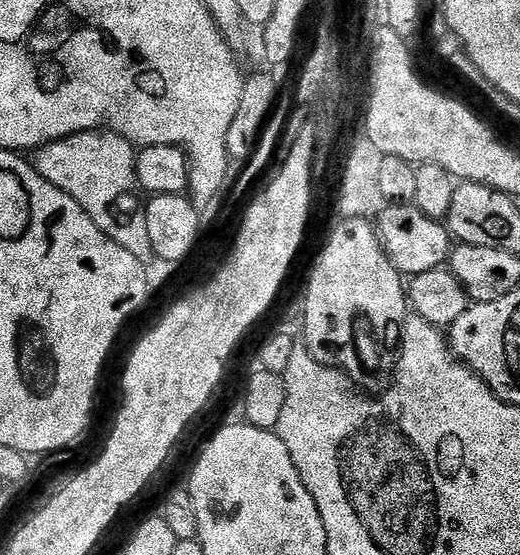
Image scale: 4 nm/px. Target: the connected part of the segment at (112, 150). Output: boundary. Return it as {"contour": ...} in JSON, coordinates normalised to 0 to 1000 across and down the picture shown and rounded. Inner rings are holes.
{"contour":[[[202,232],[163,236],[110,250],[104,258],[94,258],[90,265],[73,267],[62,286],[69,306],[94,330],[108,333],[108,341],[123,341],[123,348],[131,348],[131,355],[138,355],[138,362],[146,362],[146,369],[154,369],[154,377],[162,377],[162,384],[169,384],[169,391],[177,391],[177,398],[185,398],[188,411],[208,429],[223,434],[223,441],[246,449],[246,456],[254,456],[254,463],[281,470],[296,459],[296,450],[292,434],[285,429],[285,398],[281,396],[277,359],[265,333],[262,290],[263,277],[258,259],[248,258],[223,238]]]}

